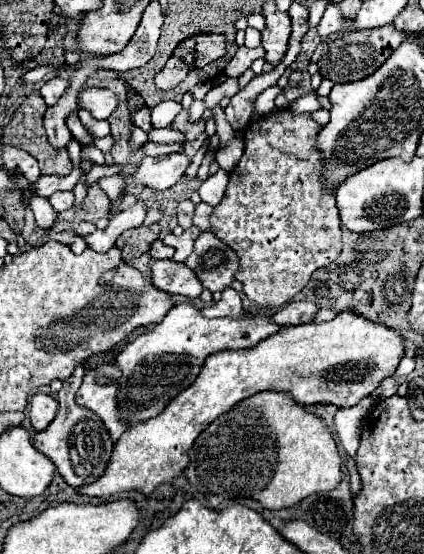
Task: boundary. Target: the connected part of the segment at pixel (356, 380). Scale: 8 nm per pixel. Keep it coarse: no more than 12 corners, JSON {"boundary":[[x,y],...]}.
{"boundary":[[351,309],[209,355],[77,491],[151,495],[197,435],[259,391],[353,407],[405,339]]}

